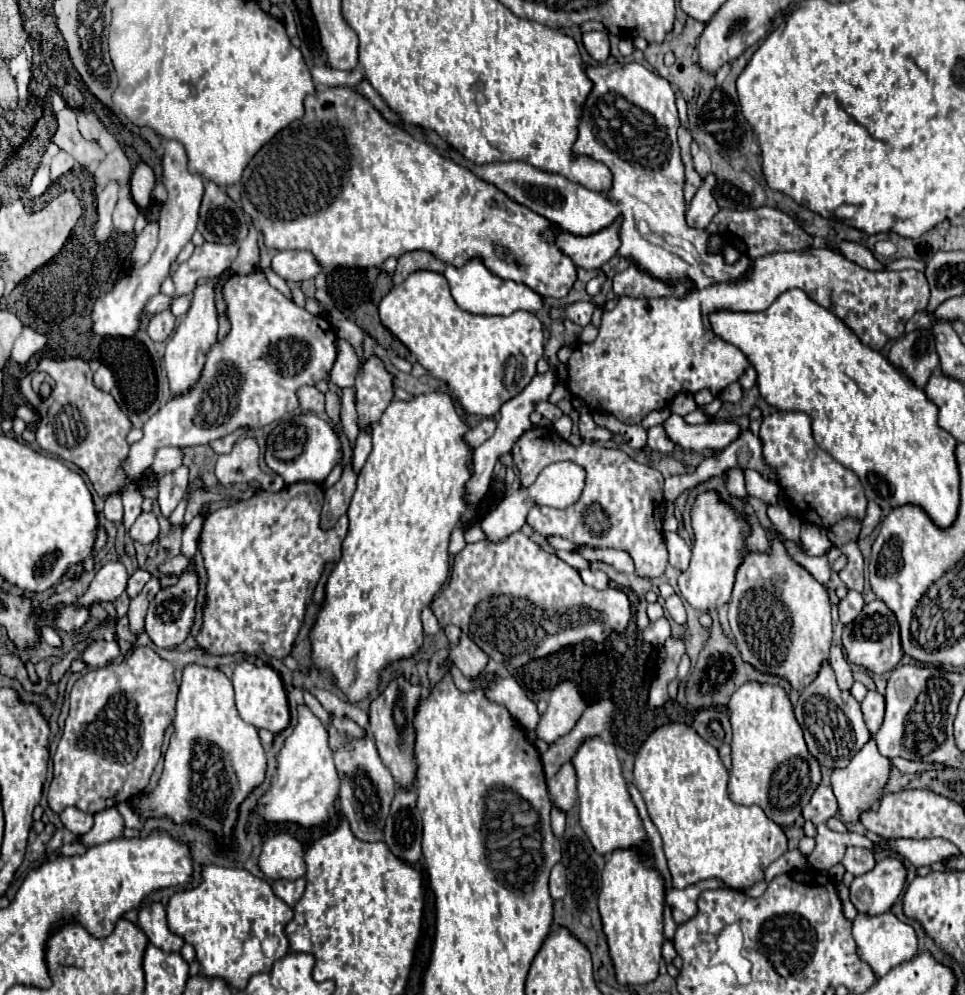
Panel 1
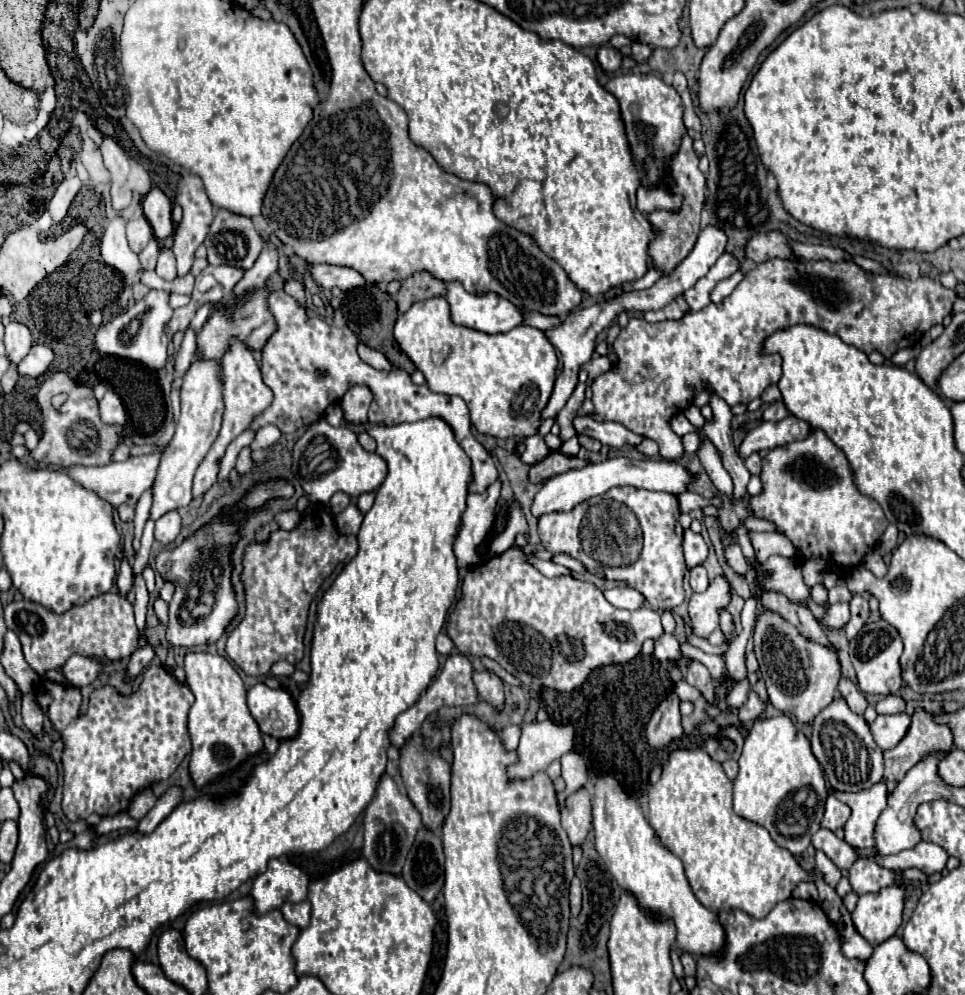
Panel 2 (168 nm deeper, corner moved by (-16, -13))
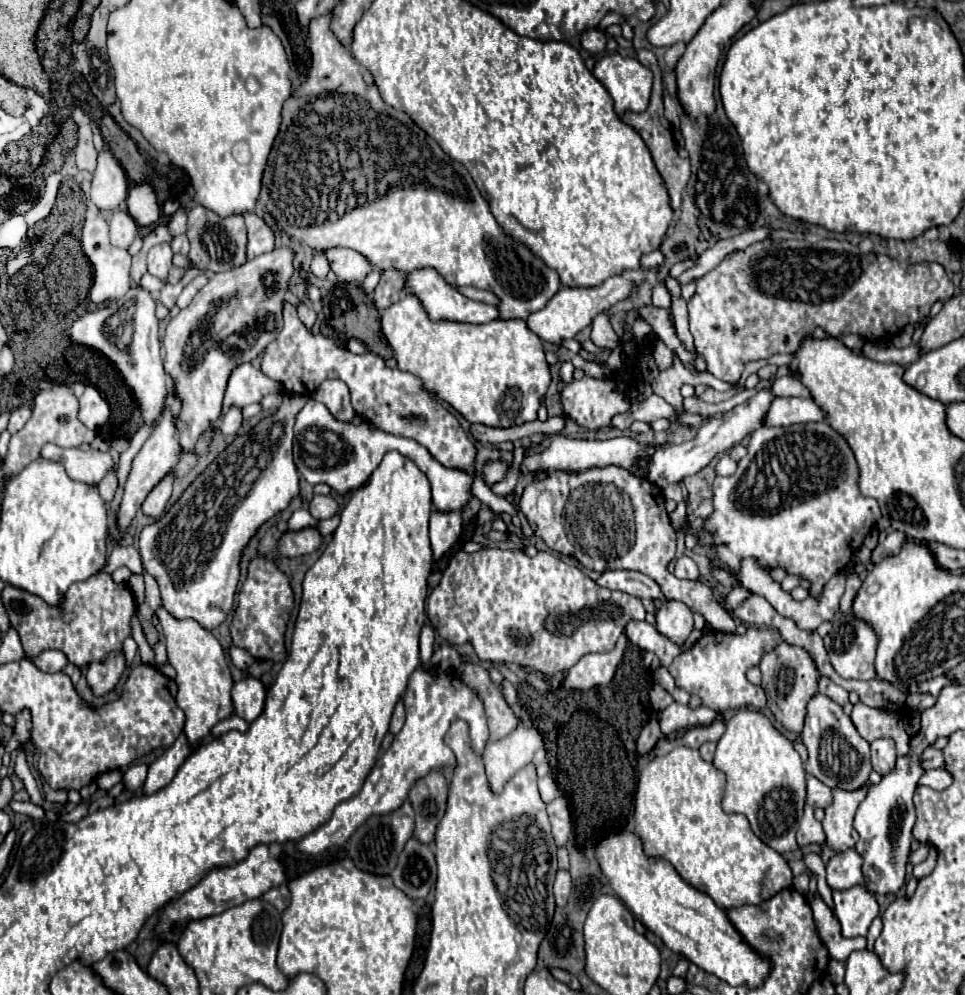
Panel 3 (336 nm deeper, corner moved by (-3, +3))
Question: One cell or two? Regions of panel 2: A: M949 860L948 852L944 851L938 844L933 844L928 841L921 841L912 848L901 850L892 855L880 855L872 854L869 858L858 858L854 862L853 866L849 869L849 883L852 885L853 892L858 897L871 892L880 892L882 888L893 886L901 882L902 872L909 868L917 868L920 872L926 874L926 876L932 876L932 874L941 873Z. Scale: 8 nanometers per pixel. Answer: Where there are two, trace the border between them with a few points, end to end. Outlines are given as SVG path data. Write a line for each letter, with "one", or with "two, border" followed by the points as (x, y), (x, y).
A: two, border (869, 857), (883, 867), (888, 867), (899, 874)

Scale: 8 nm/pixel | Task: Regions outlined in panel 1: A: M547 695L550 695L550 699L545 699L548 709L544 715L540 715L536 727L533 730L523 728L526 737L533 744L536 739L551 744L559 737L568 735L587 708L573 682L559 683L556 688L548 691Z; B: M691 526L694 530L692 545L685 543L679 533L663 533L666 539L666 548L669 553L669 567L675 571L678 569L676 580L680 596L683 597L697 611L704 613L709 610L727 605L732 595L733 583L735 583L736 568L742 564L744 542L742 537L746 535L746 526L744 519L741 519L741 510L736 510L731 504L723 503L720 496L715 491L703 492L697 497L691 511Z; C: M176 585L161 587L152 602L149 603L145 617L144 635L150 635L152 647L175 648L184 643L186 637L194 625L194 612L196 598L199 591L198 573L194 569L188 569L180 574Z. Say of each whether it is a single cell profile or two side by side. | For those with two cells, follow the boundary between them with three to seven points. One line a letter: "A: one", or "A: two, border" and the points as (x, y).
A: one
B: two, border (691, 545), (687, 569), (678, 573)
C: one

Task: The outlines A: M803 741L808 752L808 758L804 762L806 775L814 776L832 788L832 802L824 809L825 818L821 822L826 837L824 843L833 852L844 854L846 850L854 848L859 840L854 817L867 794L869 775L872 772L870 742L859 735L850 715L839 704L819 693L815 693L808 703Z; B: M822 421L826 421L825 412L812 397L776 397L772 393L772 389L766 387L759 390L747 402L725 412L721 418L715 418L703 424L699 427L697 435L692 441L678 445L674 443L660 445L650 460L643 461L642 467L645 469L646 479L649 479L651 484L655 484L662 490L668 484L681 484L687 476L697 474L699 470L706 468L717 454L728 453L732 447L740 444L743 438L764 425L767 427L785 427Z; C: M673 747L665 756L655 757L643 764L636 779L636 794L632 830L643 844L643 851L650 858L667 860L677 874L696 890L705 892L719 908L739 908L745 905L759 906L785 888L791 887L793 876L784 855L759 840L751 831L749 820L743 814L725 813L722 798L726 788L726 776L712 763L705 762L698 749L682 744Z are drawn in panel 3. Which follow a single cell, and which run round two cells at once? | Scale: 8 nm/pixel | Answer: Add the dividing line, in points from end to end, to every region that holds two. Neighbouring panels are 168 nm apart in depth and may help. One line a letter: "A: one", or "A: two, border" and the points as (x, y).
A: two, border (867, 785), (853, 790), (845, 790), (838, 787), (832, 789)
B: two, border (776, 398), (767, 408), (763, 421), (764, 424)
C: one

